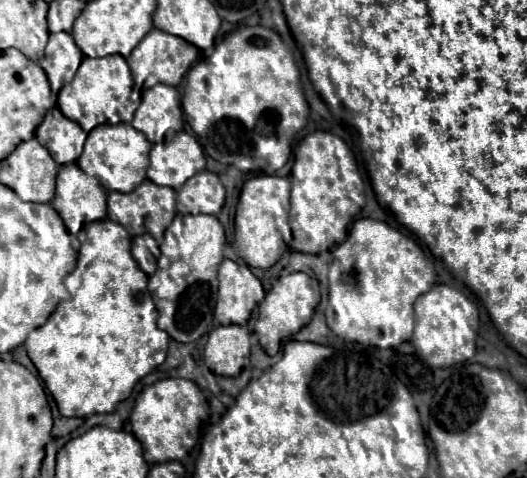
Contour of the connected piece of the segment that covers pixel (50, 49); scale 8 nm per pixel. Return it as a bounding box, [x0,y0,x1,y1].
[39,33,83,95]

